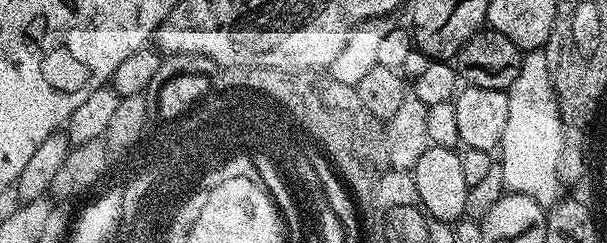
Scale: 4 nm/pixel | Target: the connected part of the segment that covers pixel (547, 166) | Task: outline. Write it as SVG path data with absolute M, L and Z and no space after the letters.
M543 50L529 51L521 58L518 77L514 77L507 92L510 114L506 121L506 133L502 133L498 148L498 166L505 188L513 195L525 195L538 201L538 205L545 209L551 209L562 198L558 161L562 157L566 136L557 116L555 89L552 88Z

